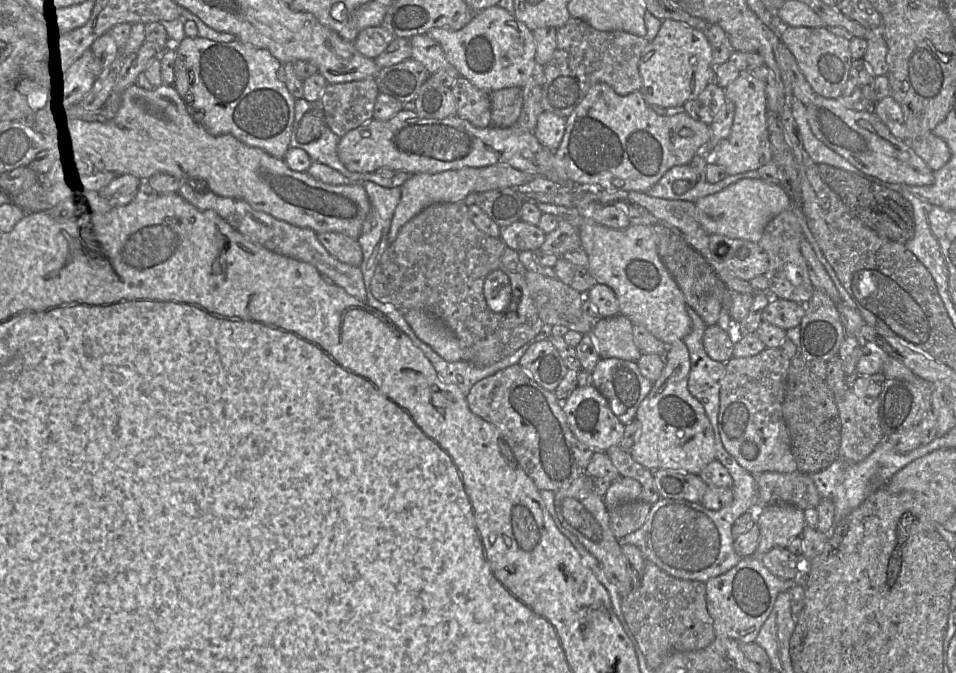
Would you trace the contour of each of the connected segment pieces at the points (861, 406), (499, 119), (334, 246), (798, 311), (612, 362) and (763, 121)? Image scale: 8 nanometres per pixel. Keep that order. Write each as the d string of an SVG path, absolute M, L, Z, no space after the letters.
M850 380L850 388L842 398L837 399L839 417L841 421L841 443L839 447L839 457L845 458L853 462L859 462L865 459L877 446L883 438L878 418L878 400L868 396L860 397L856 395L851 388L852 380Z
M521 87L503 88L490 93L491 125L499 128L513 126L523 106Z
M338 232L317 233L325 249L339 261L351 266L360 266L363 253L356 239Z
M772 297L772 300L762 311L762 320L788 330L799 326L804 314L805 304Z
M601 358L592 378L592 385L608 400L612 412L624 425L636 418L639 405L653 385L641 374L637 362L618 358Z
M741 71L739 76L725 89L725 97L734 104L734 118L730 135L713 148L709 155L711 161L722 166L728 175L757 171L772 160L772 146L767 127L767 96L762 80L750 71Z

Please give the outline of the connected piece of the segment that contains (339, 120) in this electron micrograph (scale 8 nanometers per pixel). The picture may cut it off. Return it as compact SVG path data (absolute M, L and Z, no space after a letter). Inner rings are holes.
M375 77L328 84L321 96L320 106L330 130L341 137L369 122L379 89Z

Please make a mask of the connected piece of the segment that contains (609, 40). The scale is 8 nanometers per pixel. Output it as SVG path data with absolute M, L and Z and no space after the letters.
M570 17L557 29L557 46L544 66L541 104L545 111L567 118L596 83L608 84L617 94L641 90L639 61L649 41L625 31L600 31L587 22Z

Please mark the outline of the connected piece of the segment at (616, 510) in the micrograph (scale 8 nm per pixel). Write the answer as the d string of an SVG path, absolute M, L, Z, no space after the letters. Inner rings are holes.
M640 500L623 503L608 510L610 528L616 539L619 540L642 527L650 509L649 503Z

